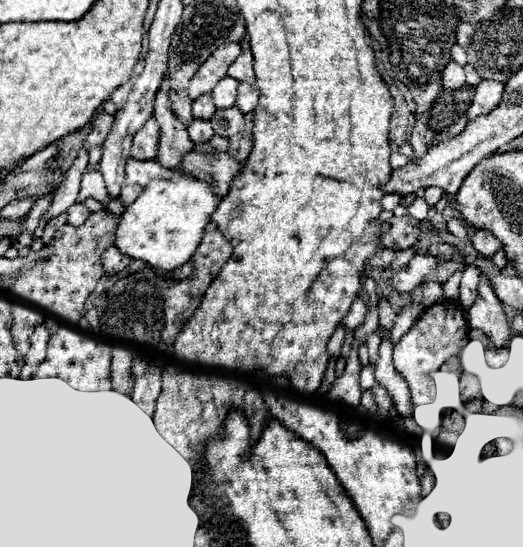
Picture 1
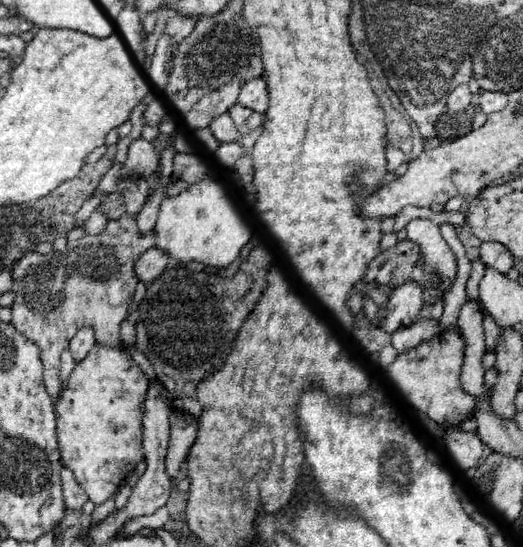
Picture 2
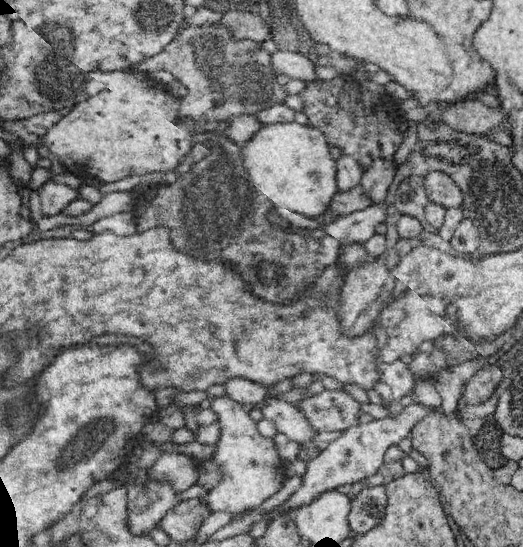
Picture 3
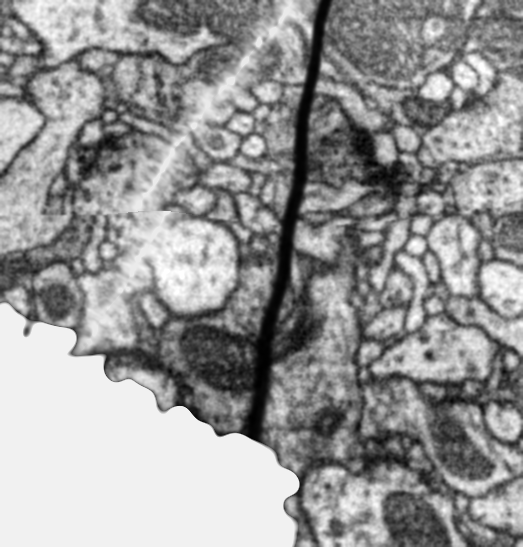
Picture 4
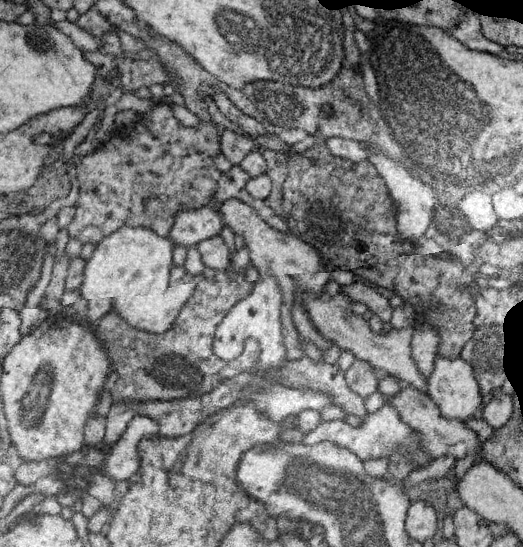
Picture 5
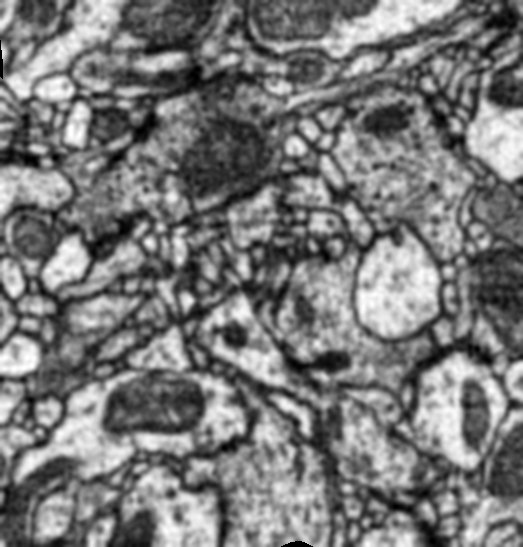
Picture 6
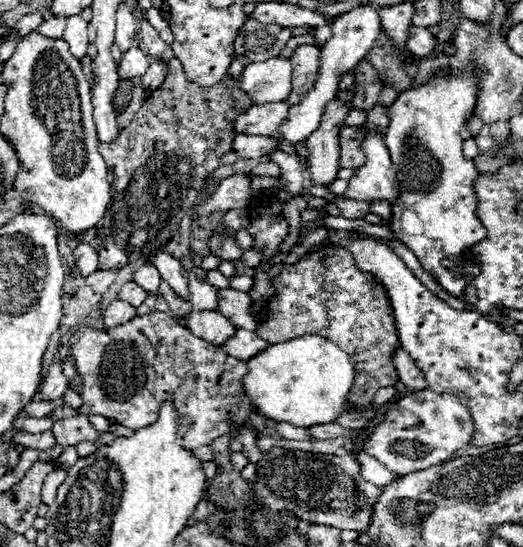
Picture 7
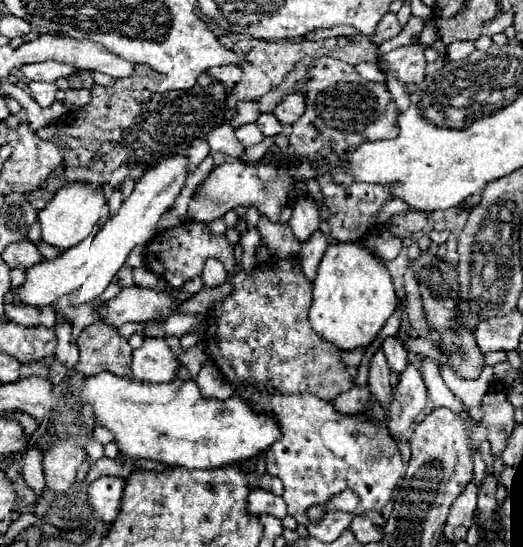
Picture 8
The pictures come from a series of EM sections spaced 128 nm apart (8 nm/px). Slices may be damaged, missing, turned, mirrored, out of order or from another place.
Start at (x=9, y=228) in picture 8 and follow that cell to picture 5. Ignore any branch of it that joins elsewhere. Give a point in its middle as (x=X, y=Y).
(x=492, y=353)

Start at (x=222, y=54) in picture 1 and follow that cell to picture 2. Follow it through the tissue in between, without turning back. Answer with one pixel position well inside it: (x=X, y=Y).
(x=210, y=107)

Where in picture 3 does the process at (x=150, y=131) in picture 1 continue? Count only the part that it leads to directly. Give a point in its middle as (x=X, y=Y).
(x=374, y=182)

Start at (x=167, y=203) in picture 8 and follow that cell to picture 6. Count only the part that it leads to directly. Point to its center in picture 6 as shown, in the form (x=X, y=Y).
(x=21, y=355)

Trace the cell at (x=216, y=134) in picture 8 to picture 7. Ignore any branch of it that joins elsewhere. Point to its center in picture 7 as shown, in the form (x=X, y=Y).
(x=172, y=270)

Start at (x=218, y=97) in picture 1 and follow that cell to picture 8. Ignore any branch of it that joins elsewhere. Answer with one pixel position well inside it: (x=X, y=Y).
(x=270, y=128)

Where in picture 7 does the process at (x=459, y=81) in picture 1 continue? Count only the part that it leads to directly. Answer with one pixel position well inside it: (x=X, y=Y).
(x=135, y=62)

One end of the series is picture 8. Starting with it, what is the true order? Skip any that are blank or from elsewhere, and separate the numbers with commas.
8, 7, 6, 5, 4, 3, 2, 1

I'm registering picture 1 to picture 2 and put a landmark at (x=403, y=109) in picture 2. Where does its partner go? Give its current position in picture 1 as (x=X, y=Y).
(x=396, y=92)

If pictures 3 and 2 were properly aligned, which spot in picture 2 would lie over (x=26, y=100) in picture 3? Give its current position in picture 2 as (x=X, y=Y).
(x=51, y=512)

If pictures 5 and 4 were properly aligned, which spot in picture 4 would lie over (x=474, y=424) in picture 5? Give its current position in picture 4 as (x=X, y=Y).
(x=522, y=312)

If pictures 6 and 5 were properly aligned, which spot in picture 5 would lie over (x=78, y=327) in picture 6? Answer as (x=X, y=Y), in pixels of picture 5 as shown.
(x=415, y=434)

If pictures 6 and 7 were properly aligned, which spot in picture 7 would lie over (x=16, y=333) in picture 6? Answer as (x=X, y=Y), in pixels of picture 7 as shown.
(x=338, y=13)

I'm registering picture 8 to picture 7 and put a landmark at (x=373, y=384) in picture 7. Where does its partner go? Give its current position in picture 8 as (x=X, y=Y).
(x=343, y=362)

